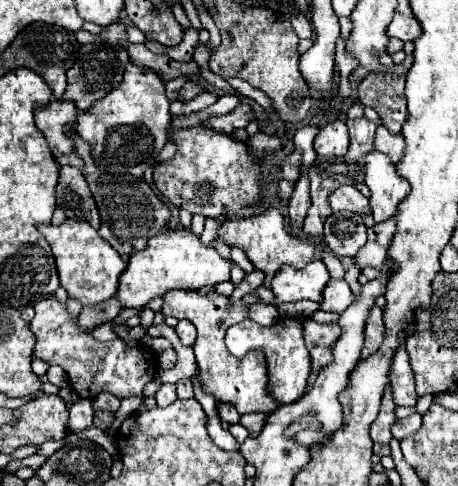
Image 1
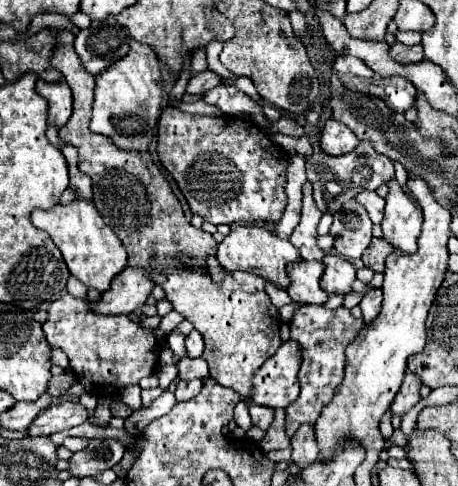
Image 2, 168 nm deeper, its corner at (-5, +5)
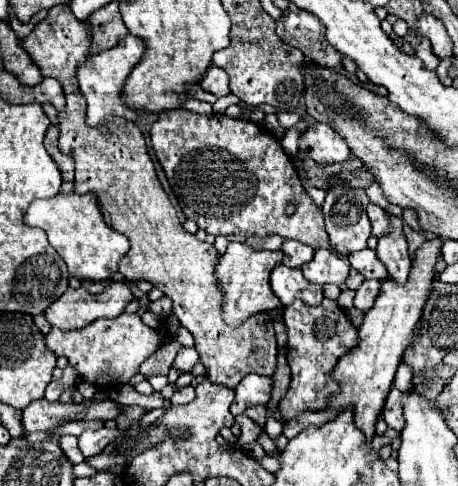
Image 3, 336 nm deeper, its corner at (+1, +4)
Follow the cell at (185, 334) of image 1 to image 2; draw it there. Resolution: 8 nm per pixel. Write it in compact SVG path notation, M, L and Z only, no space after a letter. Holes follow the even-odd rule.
M194 329L194 331L186 337L186 351L188 351L188 357L200 357L200 355L202 355L202 349L204 349L202 335Z

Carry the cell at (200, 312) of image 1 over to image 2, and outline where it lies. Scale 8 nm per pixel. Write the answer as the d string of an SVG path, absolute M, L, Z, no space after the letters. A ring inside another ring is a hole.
M60 33L60 45L50 63L64 75L74 95L74 111L70 121L60 129L60 137L78 149L78 167L92 179L94 205L104 223L110 225L124 243L128 251L128 265L150 267L152 281L166 291L166 299L172 303L174 311L184 315L184 319L202 333L206 343L202 357L208 363L210 377L216 379L218 385L234 389L244 401L250 399L252 375L282 343L278 333L280 315L264 291L262 277L234 271L222 283L212 283L208 271L184 271L178 265L178 253L188 253L196 257L200 265L206 265L206 257L216 251L216 241L210 233L204 233L186 221L180 201L150 155L122 151L114 147L108 137L96 135L88 129L94 99L94 77L80 65L72 33Z

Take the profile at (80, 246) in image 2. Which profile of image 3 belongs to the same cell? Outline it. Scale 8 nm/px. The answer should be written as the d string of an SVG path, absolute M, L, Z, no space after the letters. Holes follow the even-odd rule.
M60 192L50 200L34 200L24 216L24 222L32 228L40 228L46 232L50 246L62 256L62 260L68 264L68 272L78 280L88 278L92 282L102 282L114 278L120 258L130 248L126 236L110 230L92 192Z

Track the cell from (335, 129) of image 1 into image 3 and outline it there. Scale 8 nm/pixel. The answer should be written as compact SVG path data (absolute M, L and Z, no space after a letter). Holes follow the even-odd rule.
M314 124L298 140L298 148L318 164L334 164L350 158L350 148L328 124Z

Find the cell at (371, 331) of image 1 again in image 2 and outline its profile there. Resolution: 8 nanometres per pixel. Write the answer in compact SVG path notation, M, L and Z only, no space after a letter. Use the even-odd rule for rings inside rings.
M380 289L368 291L364 295L364 299L360 301L360 309L362 309L362 319L370 325L378 317L378 313L382 309L382 291Z

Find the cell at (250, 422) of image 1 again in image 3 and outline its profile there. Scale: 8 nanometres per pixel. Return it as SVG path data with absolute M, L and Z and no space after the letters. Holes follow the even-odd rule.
M250 406L250 408L246 408L246 412L244 412L248 418L252 418L258 426L264 426L266 424L266 418L268 418L268 414L266 414L266 406Z

